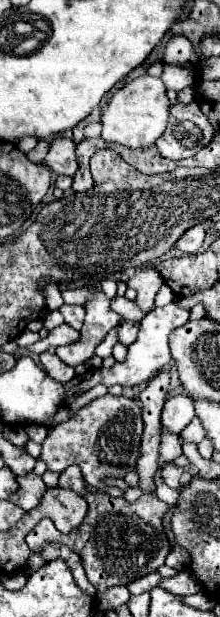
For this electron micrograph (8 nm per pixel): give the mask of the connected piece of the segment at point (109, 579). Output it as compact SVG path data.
M69 465L61 473L59 487L71 489L81 497L85 497L89 503L89 513L83 525L69 535L57 531L49 518L39 521L33 533L29 533L29 537L26 537L27 545L31 547L33 553L41 553L43 547L49 543L67 545L71 551L75 551L81 557L87 579L95 585L97 591L105 591L107 587L113 585L127 585L165 563L165 557L171 551L169 539L161 525L163 515L169 511L167 503L159 501L155 495L151 497L141 495L135 503L127 503L123 497L111 497L107 493L89 491L85 487L85 479L77 465Z

